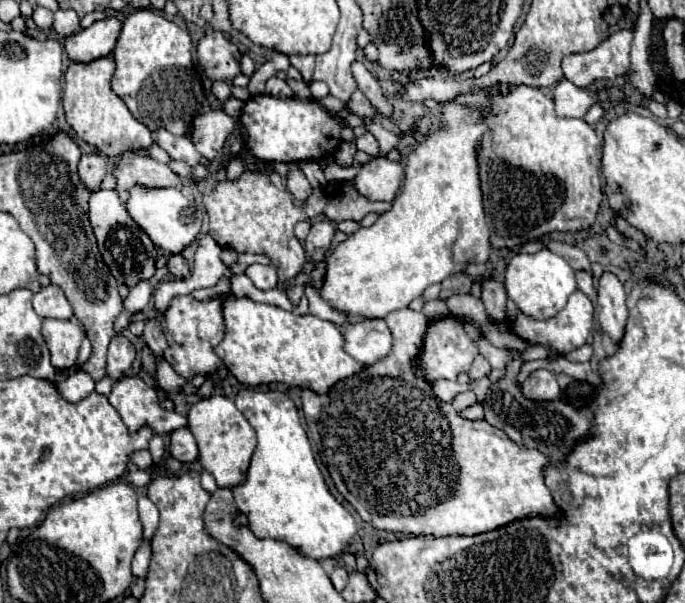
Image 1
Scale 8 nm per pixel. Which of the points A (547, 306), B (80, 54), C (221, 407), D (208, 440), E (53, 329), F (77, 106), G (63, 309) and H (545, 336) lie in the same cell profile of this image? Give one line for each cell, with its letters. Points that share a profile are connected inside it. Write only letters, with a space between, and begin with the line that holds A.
A
B
C D
E
F
G
H

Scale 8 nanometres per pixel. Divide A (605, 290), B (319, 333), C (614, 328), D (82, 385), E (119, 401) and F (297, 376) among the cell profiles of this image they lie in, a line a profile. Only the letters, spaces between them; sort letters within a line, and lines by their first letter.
A C
B F
D
E

